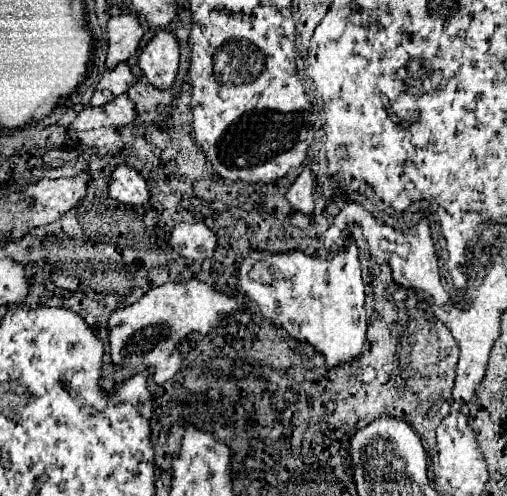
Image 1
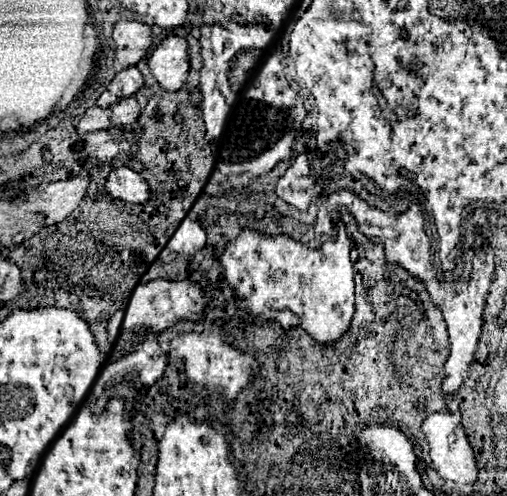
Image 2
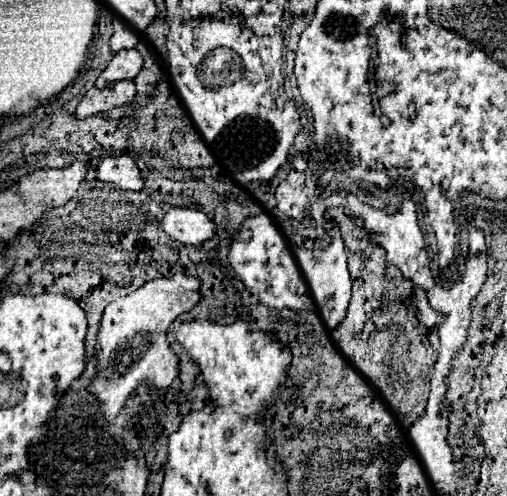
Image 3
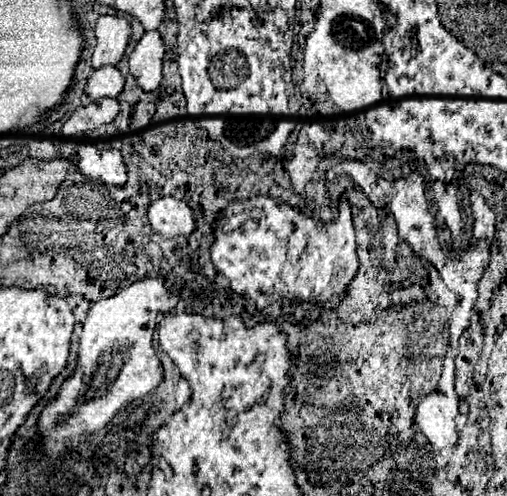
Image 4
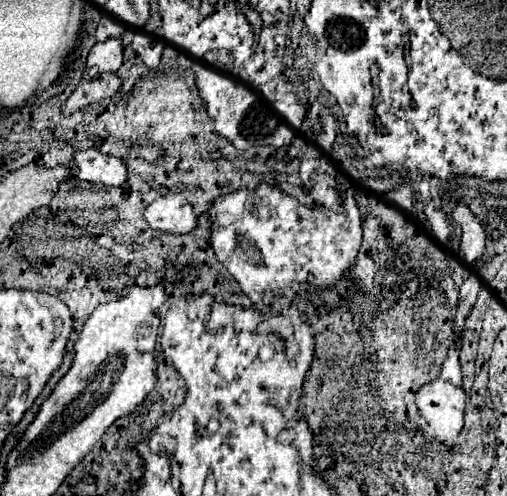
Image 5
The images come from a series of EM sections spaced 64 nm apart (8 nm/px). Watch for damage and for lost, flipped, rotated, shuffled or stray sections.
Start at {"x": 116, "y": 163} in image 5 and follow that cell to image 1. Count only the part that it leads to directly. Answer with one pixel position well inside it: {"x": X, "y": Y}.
{"x": 127, "y": 186}

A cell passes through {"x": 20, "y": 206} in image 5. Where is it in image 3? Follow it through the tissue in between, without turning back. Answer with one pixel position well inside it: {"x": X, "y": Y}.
{"x": 3, "y": 217}

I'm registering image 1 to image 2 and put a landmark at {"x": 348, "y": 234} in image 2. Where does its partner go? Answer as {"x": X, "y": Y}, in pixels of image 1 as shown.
{"x": 357, "y": 238}

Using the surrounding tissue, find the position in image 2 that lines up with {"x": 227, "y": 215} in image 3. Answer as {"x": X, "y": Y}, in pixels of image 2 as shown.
{"x": 212, "y": 218}

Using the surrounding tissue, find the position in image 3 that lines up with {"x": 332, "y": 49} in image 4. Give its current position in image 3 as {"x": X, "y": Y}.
{"x": 321, "y": 45}

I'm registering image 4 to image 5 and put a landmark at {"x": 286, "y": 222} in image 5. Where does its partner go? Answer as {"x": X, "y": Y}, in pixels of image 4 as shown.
{"x": 278, "y": 222}

